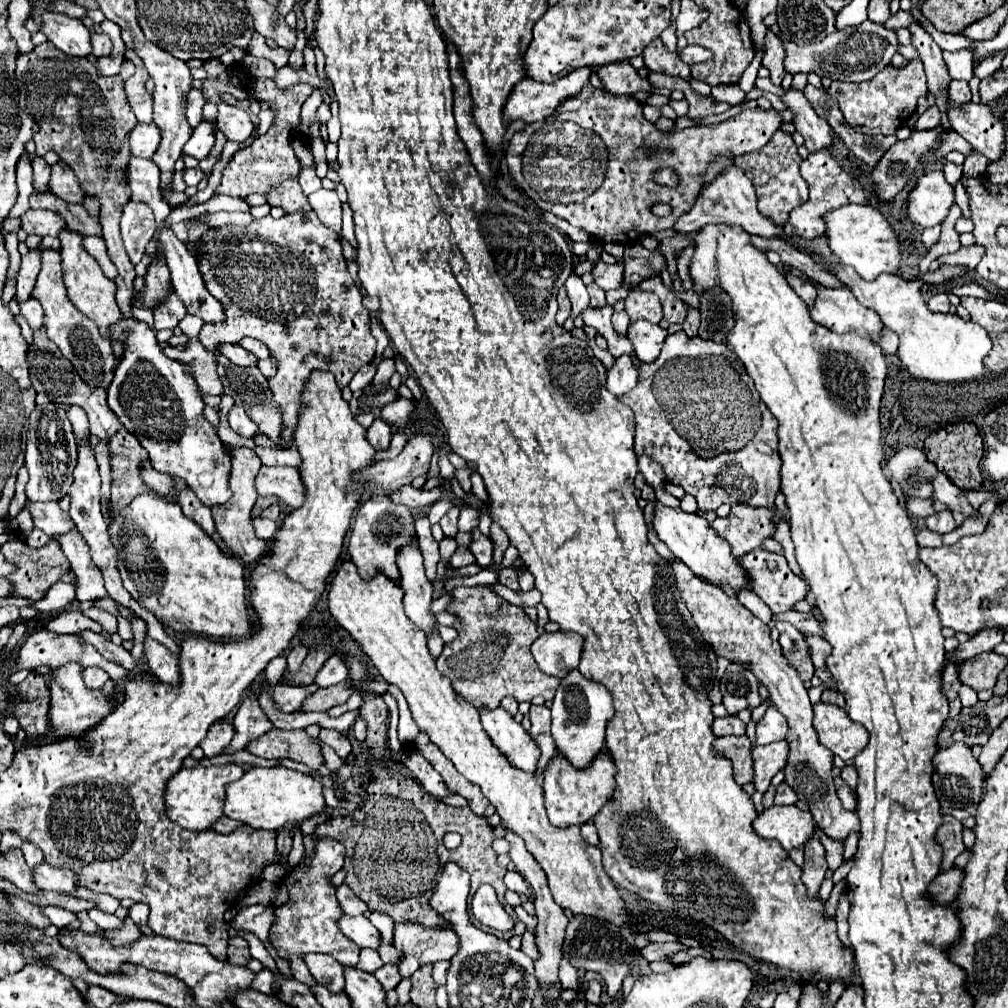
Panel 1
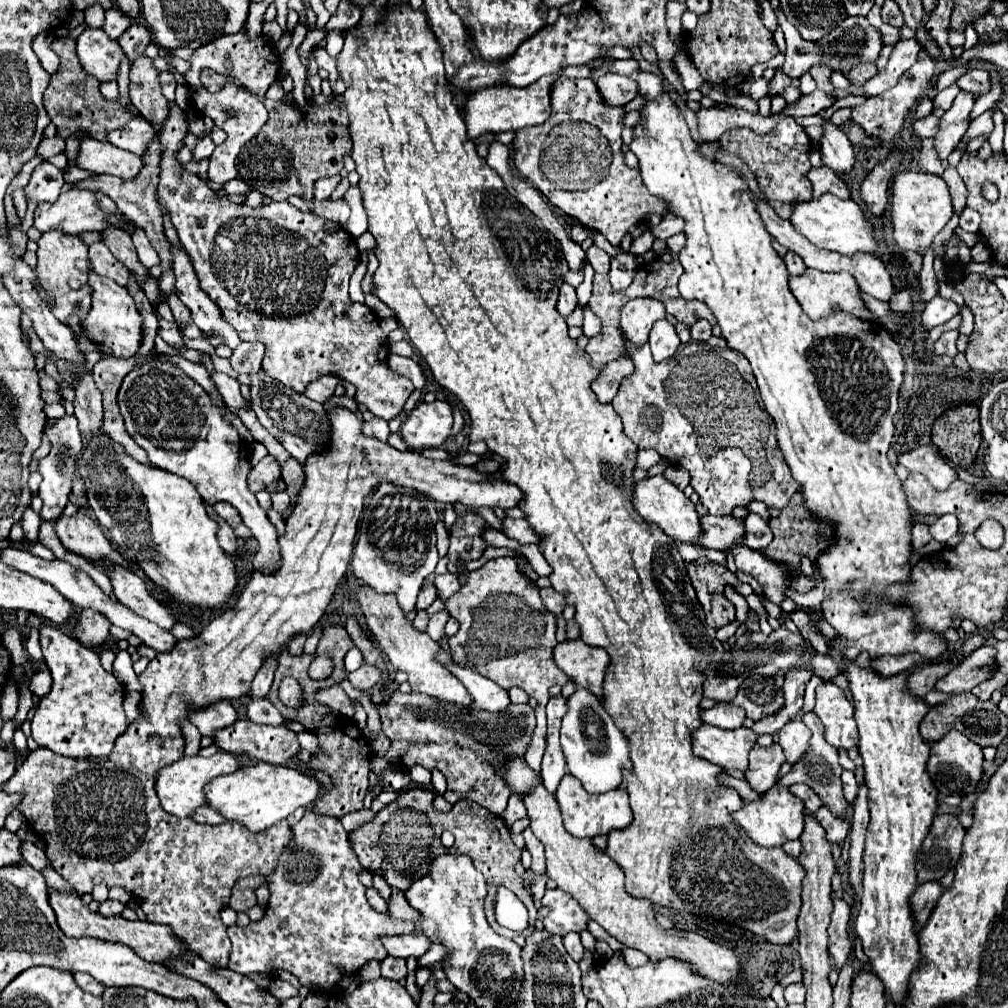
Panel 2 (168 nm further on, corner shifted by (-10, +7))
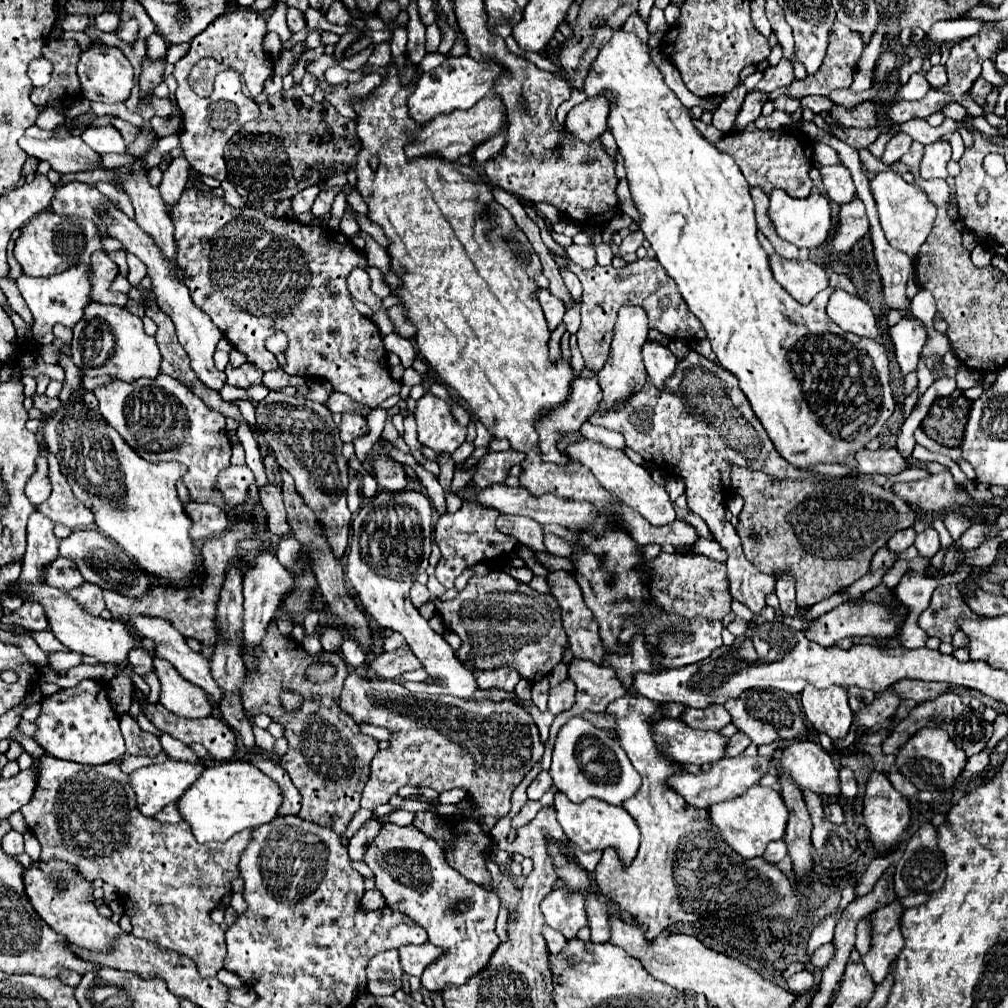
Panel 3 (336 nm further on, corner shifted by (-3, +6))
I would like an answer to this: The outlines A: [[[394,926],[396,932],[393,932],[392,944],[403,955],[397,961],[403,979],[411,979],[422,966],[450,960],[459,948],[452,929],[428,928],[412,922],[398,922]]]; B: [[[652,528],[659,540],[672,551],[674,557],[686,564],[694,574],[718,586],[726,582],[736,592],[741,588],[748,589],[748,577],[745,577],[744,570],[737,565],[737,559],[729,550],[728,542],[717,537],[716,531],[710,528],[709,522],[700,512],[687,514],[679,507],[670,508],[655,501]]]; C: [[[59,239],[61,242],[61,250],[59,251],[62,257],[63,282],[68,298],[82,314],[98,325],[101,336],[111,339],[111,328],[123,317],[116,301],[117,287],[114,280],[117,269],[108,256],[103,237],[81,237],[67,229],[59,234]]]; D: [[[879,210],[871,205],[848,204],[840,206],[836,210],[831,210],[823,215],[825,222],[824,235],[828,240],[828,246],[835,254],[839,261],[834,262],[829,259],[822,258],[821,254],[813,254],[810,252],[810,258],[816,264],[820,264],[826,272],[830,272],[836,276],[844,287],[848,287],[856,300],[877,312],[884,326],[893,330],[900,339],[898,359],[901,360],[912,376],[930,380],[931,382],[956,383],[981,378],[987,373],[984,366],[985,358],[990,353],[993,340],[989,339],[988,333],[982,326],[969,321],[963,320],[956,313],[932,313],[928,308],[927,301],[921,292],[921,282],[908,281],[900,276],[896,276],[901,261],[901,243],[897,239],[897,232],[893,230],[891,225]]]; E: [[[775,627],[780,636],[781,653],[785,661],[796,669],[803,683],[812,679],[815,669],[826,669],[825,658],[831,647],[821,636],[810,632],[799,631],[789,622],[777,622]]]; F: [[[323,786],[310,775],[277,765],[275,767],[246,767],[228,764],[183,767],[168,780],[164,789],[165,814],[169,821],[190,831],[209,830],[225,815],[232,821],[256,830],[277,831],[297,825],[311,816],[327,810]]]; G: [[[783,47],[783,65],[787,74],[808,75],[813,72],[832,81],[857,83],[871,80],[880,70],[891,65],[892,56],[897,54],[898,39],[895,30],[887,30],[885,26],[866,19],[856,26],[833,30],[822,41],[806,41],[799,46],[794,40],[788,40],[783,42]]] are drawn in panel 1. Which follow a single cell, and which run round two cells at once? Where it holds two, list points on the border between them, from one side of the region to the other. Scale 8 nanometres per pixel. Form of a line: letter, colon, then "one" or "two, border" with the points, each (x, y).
A: one
B: one
C: two, border (83, 237), (81, 244), (83, 249), (99, 266), (103, 275), (113, 280)
D: two, border (839, 261), (850, 265), (865, 280), (874, 279), (882, 272), (894, 273)
E: two, border (801, 631), (804, 643), (807, 646), (808, 657), (815, 668)
F: two, border (246, 767), (239, 778), (230, 781), (223, 788), (224, 800), (221, 807), (223, 814)
G: one

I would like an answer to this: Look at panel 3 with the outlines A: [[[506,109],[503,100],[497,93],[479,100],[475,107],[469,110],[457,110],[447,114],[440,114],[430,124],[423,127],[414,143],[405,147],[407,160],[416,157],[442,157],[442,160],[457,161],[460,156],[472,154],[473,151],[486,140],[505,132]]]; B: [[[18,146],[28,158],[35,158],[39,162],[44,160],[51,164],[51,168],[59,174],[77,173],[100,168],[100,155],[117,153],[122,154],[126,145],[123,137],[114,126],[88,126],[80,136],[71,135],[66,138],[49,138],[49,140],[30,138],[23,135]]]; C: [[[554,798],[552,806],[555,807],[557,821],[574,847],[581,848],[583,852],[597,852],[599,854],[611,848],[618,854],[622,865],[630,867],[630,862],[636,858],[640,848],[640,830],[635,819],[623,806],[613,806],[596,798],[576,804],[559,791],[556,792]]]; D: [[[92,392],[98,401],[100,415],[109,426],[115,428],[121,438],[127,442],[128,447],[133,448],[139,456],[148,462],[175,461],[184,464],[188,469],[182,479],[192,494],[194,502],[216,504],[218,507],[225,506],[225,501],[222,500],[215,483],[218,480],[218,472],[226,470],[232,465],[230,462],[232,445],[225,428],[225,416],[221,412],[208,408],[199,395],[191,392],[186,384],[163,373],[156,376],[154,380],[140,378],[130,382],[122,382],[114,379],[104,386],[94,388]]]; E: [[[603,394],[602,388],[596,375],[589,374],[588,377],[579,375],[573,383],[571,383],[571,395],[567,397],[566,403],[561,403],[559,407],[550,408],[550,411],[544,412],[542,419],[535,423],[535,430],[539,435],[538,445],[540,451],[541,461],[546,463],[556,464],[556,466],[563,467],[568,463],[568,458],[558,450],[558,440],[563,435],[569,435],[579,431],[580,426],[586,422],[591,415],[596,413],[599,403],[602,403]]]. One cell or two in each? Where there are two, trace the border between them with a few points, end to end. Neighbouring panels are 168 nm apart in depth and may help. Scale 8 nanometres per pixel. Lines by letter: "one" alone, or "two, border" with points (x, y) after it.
A: one
B: two, border (80, 136), (94, 151), (100, 154)
C: one
D: one
E: one

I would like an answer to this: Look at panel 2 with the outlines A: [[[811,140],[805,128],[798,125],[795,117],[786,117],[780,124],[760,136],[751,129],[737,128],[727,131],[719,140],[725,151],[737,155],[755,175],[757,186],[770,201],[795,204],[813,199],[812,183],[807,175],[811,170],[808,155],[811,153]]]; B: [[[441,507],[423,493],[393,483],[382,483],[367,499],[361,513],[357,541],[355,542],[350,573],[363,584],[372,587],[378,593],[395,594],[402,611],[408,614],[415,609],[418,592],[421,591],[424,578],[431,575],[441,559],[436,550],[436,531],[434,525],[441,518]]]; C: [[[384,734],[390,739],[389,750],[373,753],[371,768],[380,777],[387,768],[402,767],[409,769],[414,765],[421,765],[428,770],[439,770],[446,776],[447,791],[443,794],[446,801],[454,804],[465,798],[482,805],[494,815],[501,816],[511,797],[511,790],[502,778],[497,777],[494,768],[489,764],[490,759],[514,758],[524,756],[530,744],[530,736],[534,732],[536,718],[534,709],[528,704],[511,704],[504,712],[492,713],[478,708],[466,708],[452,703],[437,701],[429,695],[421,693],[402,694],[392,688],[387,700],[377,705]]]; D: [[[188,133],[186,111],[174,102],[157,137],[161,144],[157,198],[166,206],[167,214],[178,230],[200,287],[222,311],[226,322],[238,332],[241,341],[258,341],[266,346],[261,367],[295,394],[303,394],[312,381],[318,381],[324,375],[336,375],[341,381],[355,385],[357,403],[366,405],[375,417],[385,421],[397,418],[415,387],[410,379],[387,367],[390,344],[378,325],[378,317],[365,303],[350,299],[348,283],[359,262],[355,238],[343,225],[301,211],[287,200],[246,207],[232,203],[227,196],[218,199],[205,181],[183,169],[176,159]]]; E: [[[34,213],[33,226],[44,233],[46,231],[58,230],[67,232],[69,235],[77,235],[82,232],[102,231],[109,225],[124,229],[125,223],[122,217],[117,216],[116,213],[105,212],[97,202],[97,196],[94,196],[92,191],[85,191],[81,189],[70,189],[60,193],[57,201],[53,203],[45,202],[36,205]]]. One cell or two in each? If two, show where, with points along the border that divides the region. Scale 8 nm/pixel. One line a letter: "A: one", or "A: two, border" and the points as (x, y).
A: one
B: one
C: one
D: one
E: one

